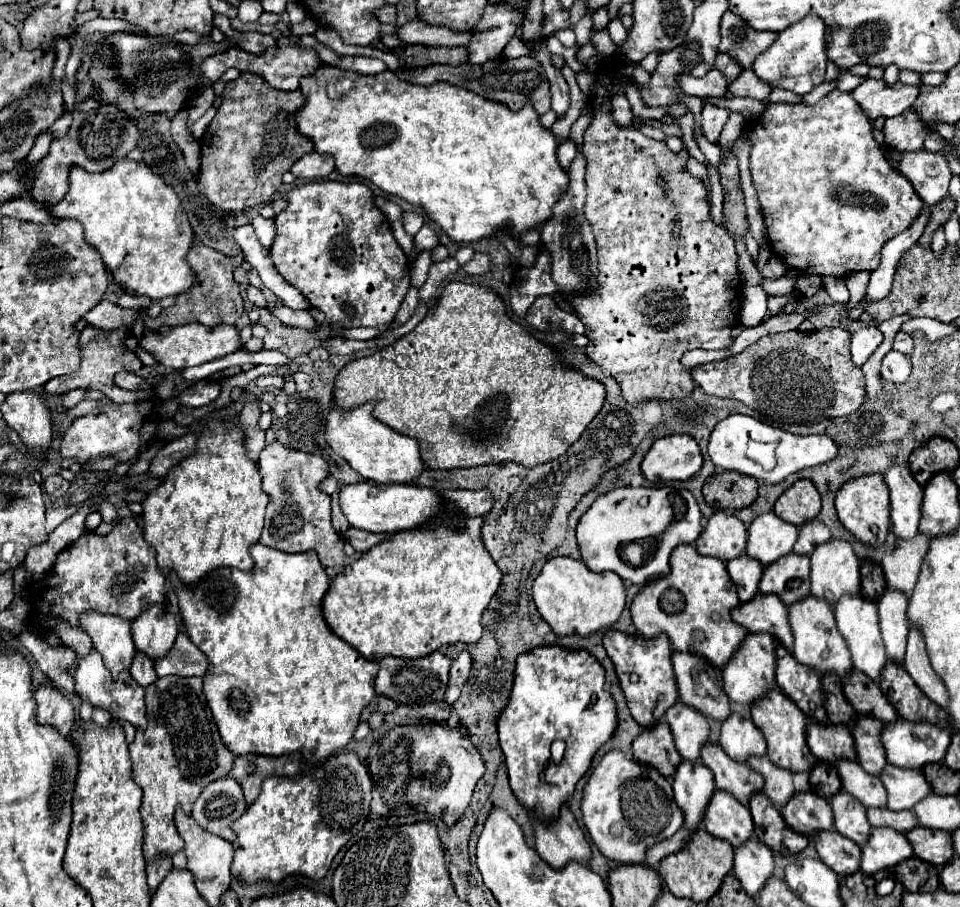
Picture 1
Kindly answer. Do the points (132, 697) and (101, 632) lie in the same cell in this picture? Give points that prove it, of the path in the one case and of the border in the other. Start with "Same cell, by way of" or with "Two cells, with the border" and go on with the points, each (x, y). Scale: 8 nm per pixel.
Two cells, with the border (94, 650), (101, 654), (103, 663), (114, 675), (114, 678), (117, 678), (123, 671), (130, 670)

